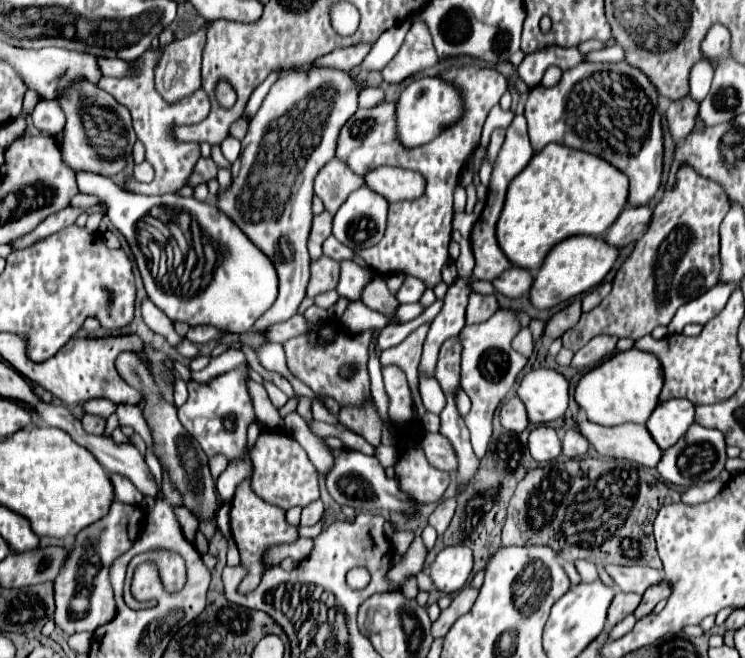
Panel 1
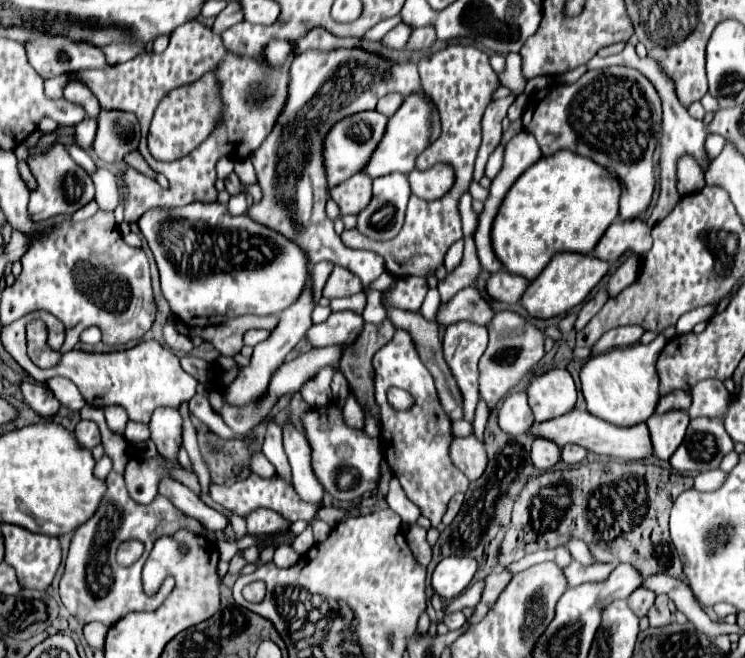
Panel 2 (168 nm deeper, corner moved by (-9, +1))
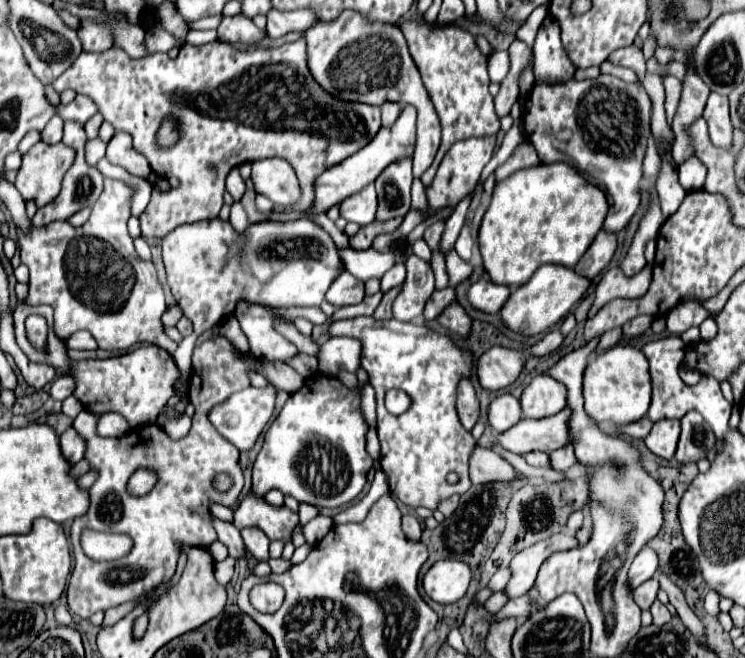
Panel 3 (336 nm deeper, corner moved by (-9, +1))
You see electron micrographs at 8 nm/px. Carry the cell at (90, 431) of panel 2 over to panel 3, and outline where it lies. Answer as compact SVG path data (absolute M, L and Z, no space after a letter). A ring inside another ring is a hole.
M67 428L59 436L59 444L61 444L61 454L71 464L77 464L83 458L83 454L85 454L85 444L83 444L81 436L77 436L77 432L73 432L73 428Z

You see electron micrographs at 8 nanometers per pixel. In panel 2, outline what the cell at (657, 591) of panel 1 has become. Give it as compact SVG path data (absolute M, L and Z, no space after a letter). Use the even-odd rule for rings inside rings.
M659 594L655 604L651 606L651 610L647 614L651 626L667 626L667 624L671 624L673 618L671 618L671 612L669 612L667 604L669 604L669 596L667 594Z

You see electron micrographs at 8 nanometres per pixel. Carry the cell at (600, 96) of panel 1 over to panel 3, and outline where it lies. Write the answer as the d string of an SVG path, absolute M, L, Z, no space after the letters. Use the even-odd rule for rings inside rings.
M601 74L595 80L571 78L559 84L535 80L525 104L523 128L541 164L565 162L581 176L587 176L589 182L603 186L609 200L603 230L617 234L627 226L641 200L639 180L643 174L641 166L649 138L649 120L651 100L643 86Z

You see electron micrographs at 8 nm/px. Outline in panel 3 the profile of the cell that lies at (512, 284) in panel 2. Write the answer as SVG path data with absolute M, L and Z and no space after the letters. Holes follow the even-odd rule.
M481 278L479 282L471 284L467 300L475 310L481 310L485 314L497 314L503 308L509 294L509 288L501 288L493 284L489 278Z

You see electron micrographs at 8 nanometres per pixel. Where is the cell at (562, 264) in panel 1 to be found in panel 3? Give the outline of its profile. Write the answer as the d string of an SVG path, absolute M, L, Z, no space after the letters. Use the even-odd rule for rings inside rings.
M557 264L541 266L527 284L523 284L511 292L509 300L501 308L501 320L509 330L513 330L517 334L523 334L523 336L541 334L569 314L569 310L583 298L589 284L591 282L587 278L577 276L571 268L557 266Z

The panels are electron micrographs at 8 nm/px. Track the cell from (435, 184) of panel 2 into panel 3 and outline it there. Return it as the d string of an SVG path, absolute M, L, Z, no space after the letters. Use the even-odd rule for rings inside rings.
M483 136L483 138L467 138L457 142L443 158L437 176L433 184L427 188L427 200L433 210L445 208L445 206L457 206L473 188L477 186L477 180L481 176L483 166L491 160L493 150L497 146L497 136Z

